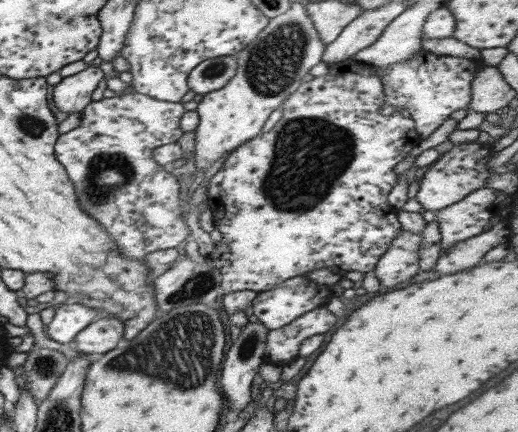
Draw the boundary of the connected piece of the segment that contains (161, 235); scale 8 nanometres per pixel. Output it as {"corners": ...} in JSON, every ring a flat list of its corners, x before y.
{"corners":[[129,89,123,95,87,104,81,112,80,125,59,135,55,142,55,156,69,174,69,180,75,184,81,206,105,226,119,252,129,258,143,259,155,250,166,248,181,249,191,238,192,232,183,219,181,209,185,186,171,173,171,167,161,166,153,159,153,150,165,144,177,143,183,136,180,120,185,111,181,103,154,100,151,96,139,95]]}

